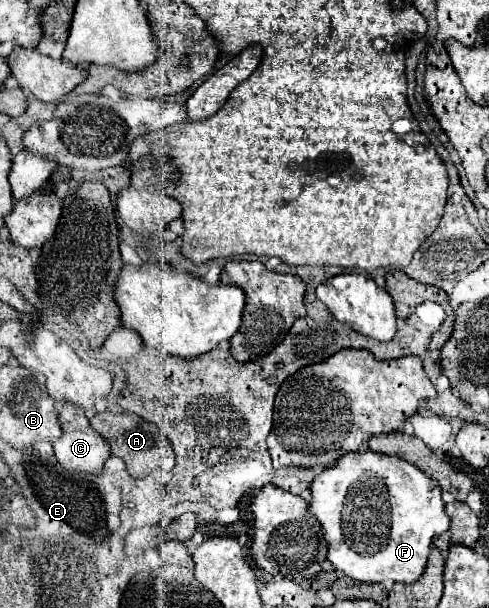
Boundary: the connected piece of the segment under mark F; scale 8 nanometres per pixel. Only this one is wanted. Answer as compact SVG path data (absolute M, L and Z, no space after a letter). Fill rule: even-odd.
M361 449L357 453L347 453L337 465L327 467L311 485L313 501L309 511L323 525L329 543L329 561L333 567L361 583L415 583L427 565L431 541L435 535L449 529L449 517L445 513L445 503L441 499L439 485L429 479L421 469L403 461L401 457L391 457L383 453L373 453Z

